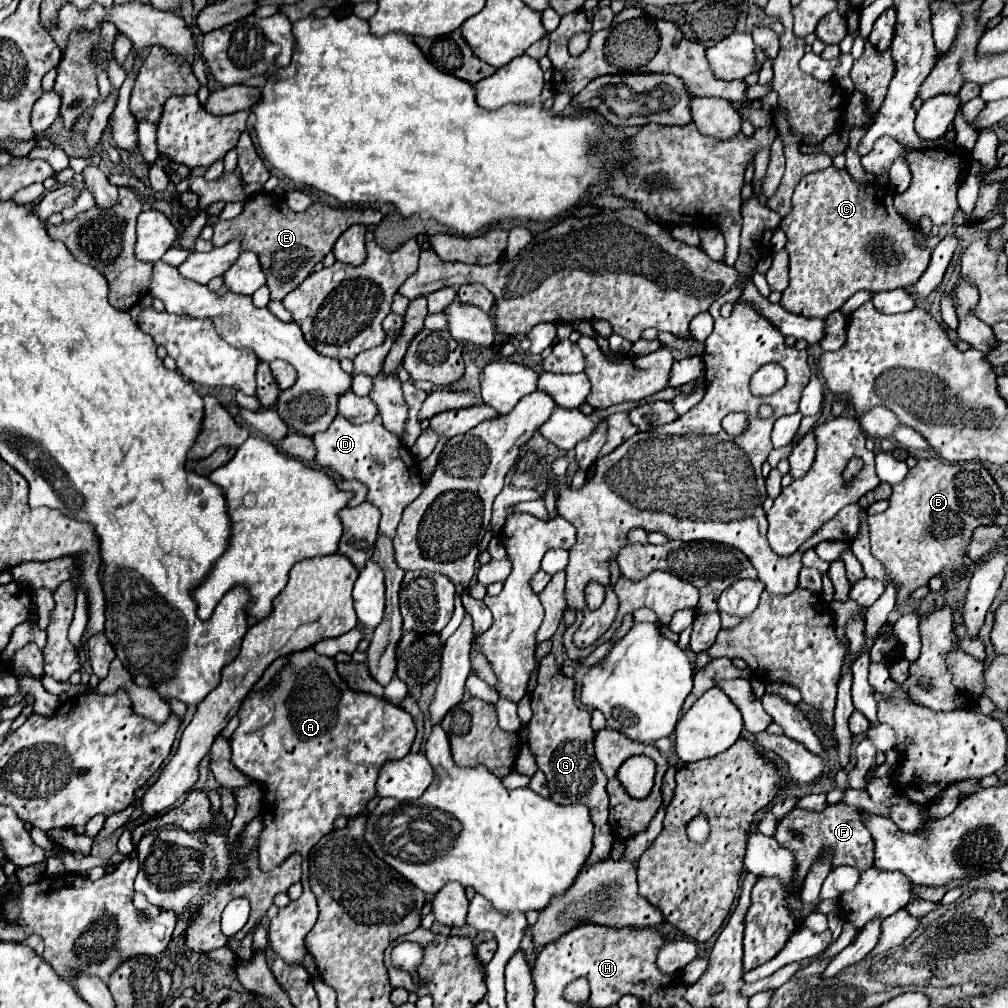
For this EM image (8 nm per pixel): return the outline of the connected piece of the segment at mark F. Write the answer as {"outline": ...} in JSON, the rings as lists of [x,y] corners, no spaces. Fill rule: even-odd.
{"outline":[[[846,802],[828,804],[822,812],[794,808],[790,814],[786,814],[778,822],[774,838],[780,846],[788,848],[796,858],[796,870],[794,870],[796,890],[802,886],[810,868],[816,864],[816,860],[826,850],[832,854],[832,866],[840,866],[840,864],[854,866],[858,872],[862,872],[862,870],[872,868],[872,862],[874,862],[874,838],[864,824],[864,812],[860,812],[858,808],[854,808]],[[794,832],[798,832],[802,836],[802,840],[798,840],[798,836],[794,836]]]}

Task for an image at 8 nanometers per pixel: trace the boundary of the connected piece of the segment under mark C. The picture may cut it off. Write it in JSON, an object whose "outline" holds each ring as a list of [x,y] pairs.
{"outline":[[[834,166],[812,172],[800,180],[792,196],[792,212],[782,218],[780,228],[788,236],[786,250],[790,254],[790,286],[782,292],[780,306],[804,318],[826,318],[838,310],[858,290],[894,290],[908,288],[924,274],[930,262],[930,250],[914,244],[916,226],[906,222],[892,204],[892,190],[886,186],[860,188],[846,170]]]}

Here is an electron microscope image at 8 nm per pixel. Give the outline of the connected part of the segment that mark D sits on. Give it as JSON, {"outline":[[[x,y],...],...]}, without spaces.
{"outline":[[[336,416],[328,430],[318,432],[312,436],[316,446],[316,464],[322,468],[332,468],[342,478],[356,478],[362,484],[368,486],[368,502],[374,504],[382,512],[380,520],[380,534],[388,536],[390,540],[396,536],[396,522],[400,522],[402,510],[414,502],[422,490],[424,482],[418,470],[418,462],[414,458],[412,466],[412,454],[396,436],[392,436],[380,416],[372,422],[364,424],[352,424],[344,416]]]}

